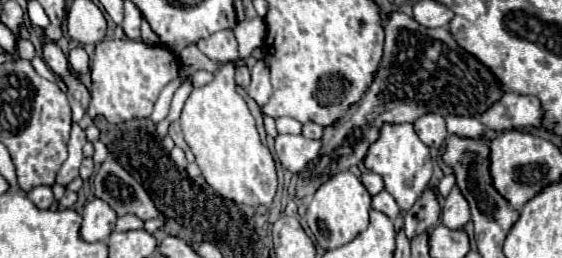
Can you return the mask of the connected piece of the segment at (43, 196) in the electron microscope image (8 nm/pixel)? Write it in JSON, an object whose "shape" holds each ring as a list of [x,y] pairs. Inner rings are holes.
{"shape":[[[46,185],[32,189],[32,191],[28,193],[28,197],[30,197],[30,201],[34,201],[34,205],[36,205],[38,209],[50,209],[50,207],[52,207],[52,203],[54,203],[52,189],[50,189],[50,187],[46,187]]]}

